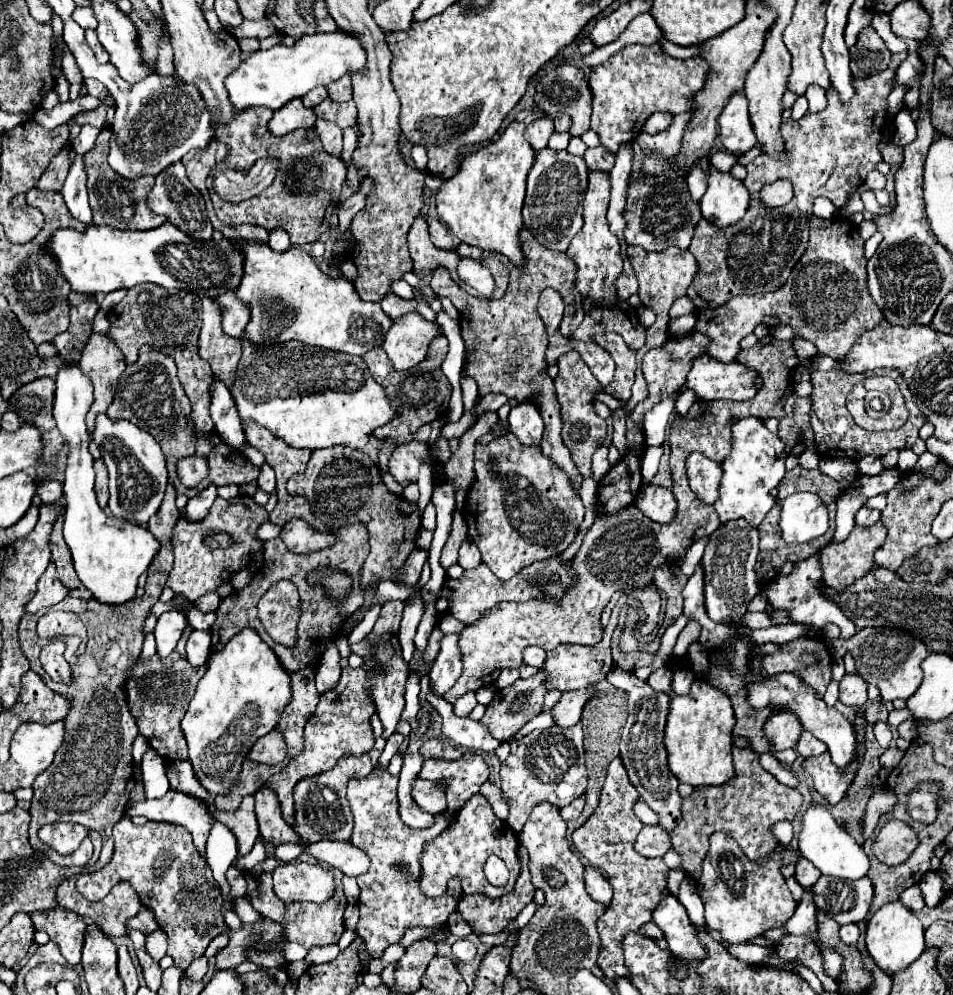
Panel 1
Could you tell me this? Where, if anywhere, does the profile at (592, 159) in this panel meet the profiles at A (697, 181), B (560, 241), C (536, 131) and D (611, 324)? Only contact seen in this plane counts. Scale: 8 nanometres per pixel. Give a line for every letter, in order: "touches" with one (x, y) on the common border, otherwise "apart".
A: apart
B: touches (585, 163)
C: apart
D: touches (599, 170)

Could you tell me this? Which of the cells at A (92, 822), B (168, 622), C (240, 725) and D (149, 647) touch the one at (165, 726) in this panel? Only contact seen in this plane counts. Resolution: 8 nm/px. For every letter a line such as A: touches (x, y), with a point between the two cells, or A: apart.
A: touches (126, 697)
B: touches (165, 656)
C: touches (186, 711)
D: touches (147, 658)

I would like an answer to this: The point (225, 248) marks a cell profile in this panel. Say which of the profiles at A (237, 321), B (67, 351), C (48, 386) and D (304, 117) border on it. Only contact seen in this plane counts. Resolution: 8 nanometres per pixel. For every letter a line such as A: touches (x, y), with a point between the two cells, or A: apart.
A: touches (224, 292)
B: touches (83, 293)
C: apart
D: apart

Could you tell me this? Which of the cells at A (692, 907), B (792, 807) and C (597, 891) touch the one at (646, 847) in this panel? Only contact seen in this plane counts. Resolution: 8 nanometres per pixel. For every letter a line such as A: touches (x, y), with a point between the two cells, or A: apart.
A: apart
B: touches (670, 839)
C: apart

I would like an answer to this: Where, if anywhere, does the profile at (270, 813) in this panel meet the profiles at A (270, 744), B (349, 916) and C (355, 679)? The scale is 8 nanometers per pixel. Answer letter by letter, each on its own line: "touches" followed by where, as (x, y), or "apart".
A: apart
B: apart
C: touches (279, 804)

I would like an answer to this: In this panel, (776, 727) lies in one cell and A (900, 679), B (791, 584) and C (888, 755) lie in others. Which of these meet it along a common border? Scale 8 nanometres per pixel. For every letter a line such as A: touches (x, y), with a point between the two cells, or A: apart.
A: apart
B: apart
C: apart

